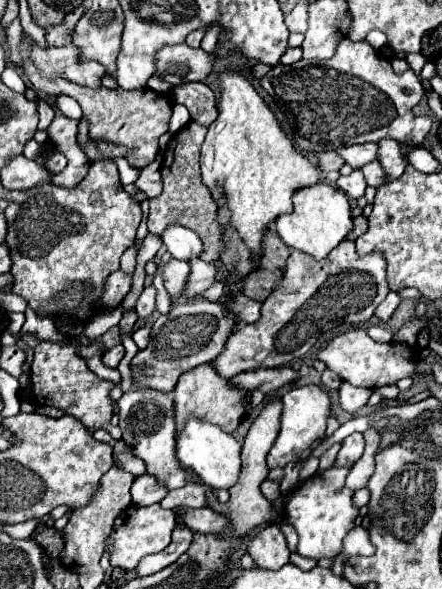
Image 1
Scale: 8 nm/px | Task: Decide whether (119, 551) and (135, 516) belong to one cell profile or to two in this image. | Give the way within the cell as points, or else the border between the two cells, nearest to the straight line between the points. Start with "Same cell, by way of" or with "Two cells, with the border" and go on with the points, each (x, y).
Same cell, by way of (124, 534)

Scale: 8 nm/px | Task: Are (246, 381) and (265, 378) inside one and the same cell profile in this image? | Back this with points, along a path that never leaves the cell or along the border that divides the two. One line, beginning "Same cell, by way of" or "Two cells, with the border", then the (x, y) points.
Same cell, by way of (255, 381)

